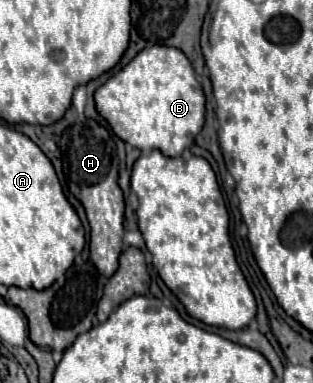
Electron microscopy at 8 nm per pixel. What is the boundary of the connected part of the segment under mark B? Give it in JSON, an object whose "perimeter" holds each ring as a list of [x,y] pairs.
{"perimeter":[[[165,45],[139,51],[129,65],[109,77],[95,91],[95,105],[97,113],[109,123],[109,127],[119,139],[137,149],[159,149],[165,157],[179,157],[193,143],[205,123],[205,95],[199,81],[195,79],[189,59],[183,51]]]}

